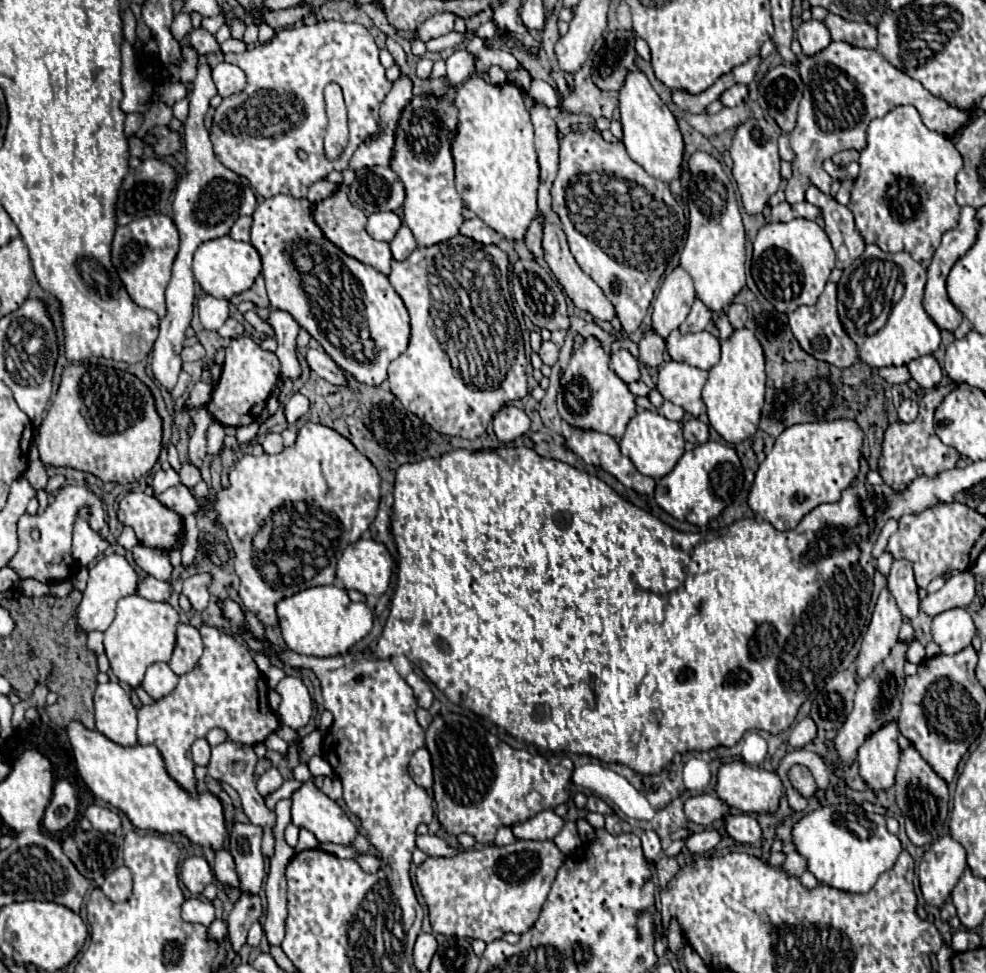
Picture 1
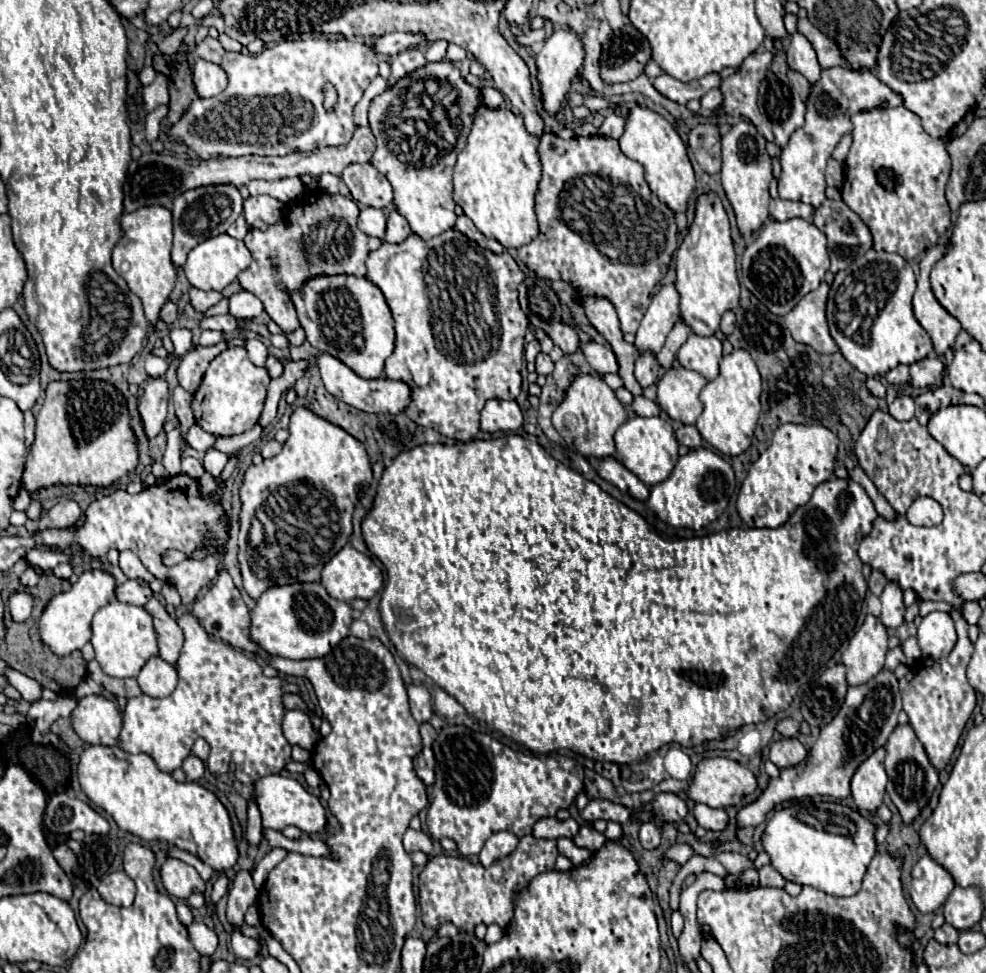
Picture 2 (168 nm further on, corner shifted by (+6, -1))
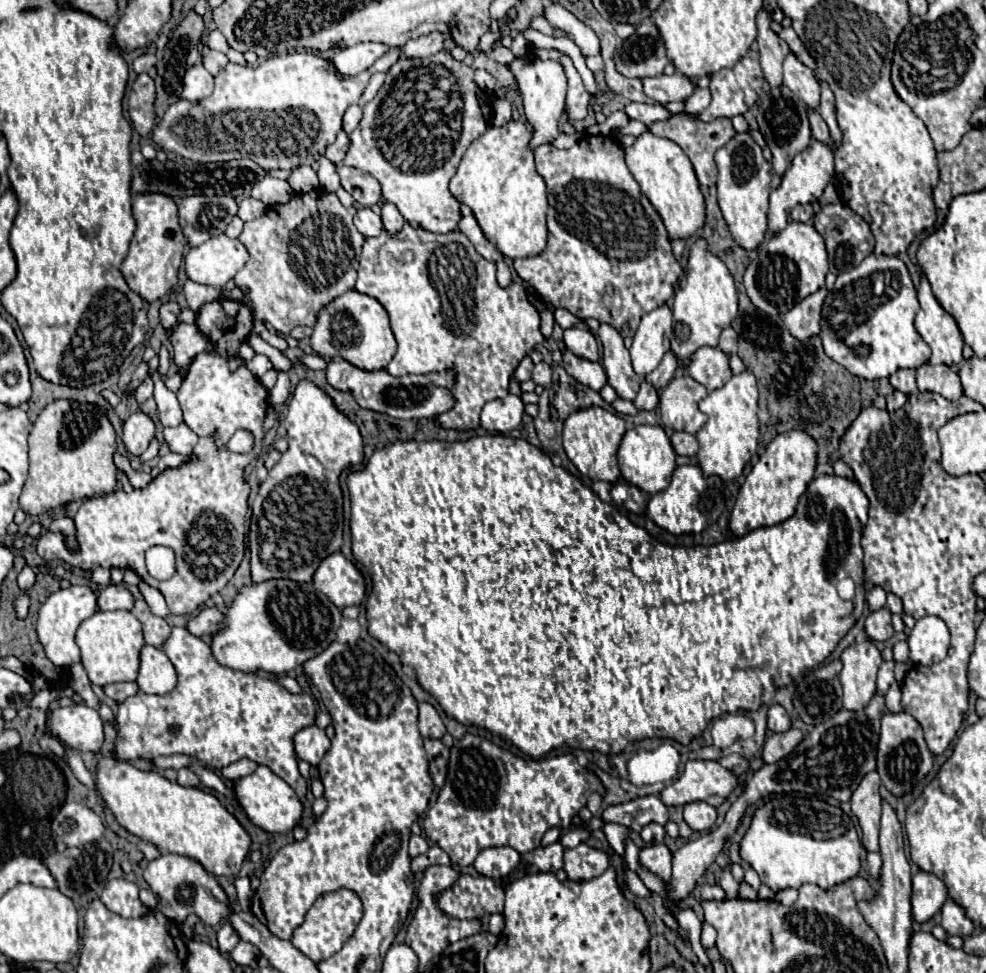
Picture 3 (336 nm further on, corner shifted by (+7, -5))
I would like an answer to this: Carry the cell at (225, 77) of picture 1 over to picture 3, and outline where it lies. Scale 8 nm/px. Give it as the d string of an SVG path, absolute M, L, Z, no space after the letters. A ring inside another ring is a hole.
M195 63L191 69L185 71L181 99L199 101L211 95L211 91L213 91L213 75L201 63Z

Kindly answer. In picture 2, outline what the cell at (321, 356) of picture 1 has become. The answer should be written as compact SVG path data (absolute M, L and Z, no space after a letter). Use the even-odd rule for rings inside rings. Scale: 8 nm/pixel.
M328 353L318 355L314 359L314 365L320 369L320 375L322 375L322 381L326 385L326 391L330 395L334 395L336 399L356 407L358 411L364 411L364 413L400 413L400 411L406 409L406 405L410 401L410 387L406 383L390 381L386 377L378 377L378 379L372 379L372 381L362 379L350 367L346 367L342 361L334 359Z

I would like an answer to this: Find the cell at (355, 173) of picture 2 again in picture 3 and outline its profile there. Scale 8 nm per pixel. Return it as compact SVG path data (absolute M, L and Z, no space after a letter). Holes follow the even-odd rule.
M337 167L339 171L339 177L341 177L341 185L347 193L353 195L353 199L357 203L361 203L363 207L373 207L379 203L381 199L381 185L379 181L369 175L369 173L363 173L355 167Z

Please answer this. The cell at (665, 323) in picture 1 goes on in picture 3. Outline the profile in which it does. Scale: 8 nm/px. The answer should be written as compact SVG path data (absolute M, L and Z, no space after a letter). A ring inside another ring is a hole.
M661 305L651 313L645 313L641 325L633 337L633 345L629 349L633 371L641 377L649 375L669 351L673 323L671 323L671 309Z

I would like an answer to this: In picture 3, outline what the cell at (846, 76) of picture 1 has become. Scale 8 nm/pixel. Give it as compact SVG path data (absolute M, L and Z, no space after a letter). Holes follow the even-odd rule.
M811 141L811 145L799 153L791 167L787 169L787 173L783 175L781 187L775 189L771 193L771 205L769 205L769 233L779 233L783 227L787 227L789 223L789 213L795 205L801 203L809 203L809 201L819 201L819 197L823 195L825 185L833 179L835 171L833 171L833 151L819 141Z

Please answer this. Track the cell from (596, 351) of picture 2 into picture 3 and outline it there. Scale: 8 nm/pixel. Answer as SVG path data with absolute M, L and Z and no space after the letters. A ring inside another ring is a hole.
M569 327L563 331L563 343L577 357L581 355L583 359L599 361L599 345L591 331L579 329L579 327Z

